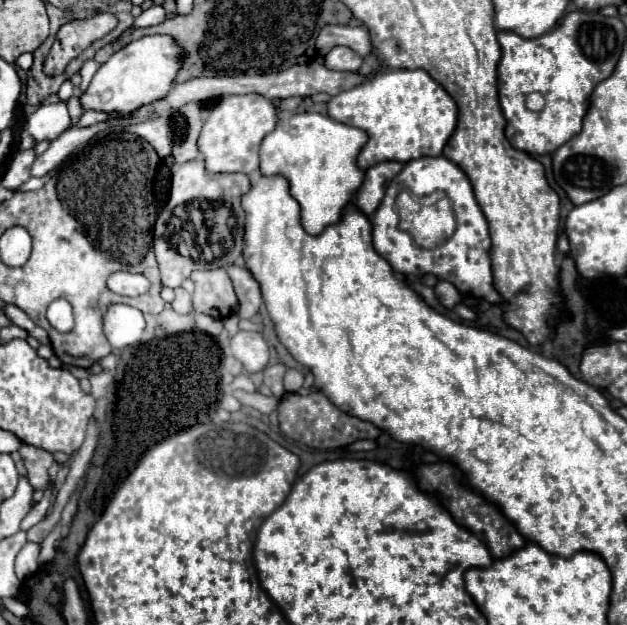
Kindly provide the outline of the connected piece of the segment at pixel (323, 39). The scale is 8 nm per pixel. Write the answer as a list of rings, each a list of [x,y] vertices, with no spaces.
[[[331,25],[331,27],[323,27],[323,31],[319,31],[317,41],[315,41],[315,47],[317,47],[319,55],[325,55],[327,51],[331,51],[337,45],[351,47],[361,57],[371,53],[369,33],[367,33],[367,29],[363,25]]]

